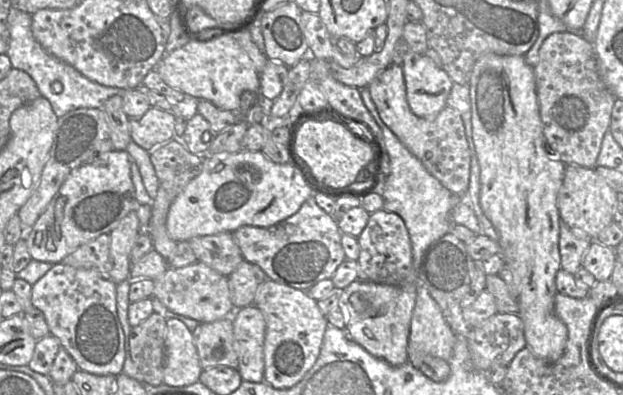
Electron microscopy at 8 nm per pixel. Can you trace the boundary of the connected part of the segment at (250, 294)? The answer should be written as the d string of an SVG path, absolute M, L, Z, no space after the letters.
M244 260L228 279L233 305L240 309L253 305L256 291L267 280L267 275L258 265Z

